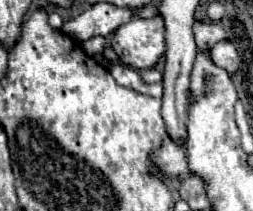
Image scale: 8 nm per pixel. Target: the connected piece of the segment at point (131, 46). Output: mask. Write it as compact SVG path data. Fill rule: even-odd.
M134 18L118 26L112 34L112 48L122 60L136 70L154 68L156 62L164 56L164 20L156 18Z

